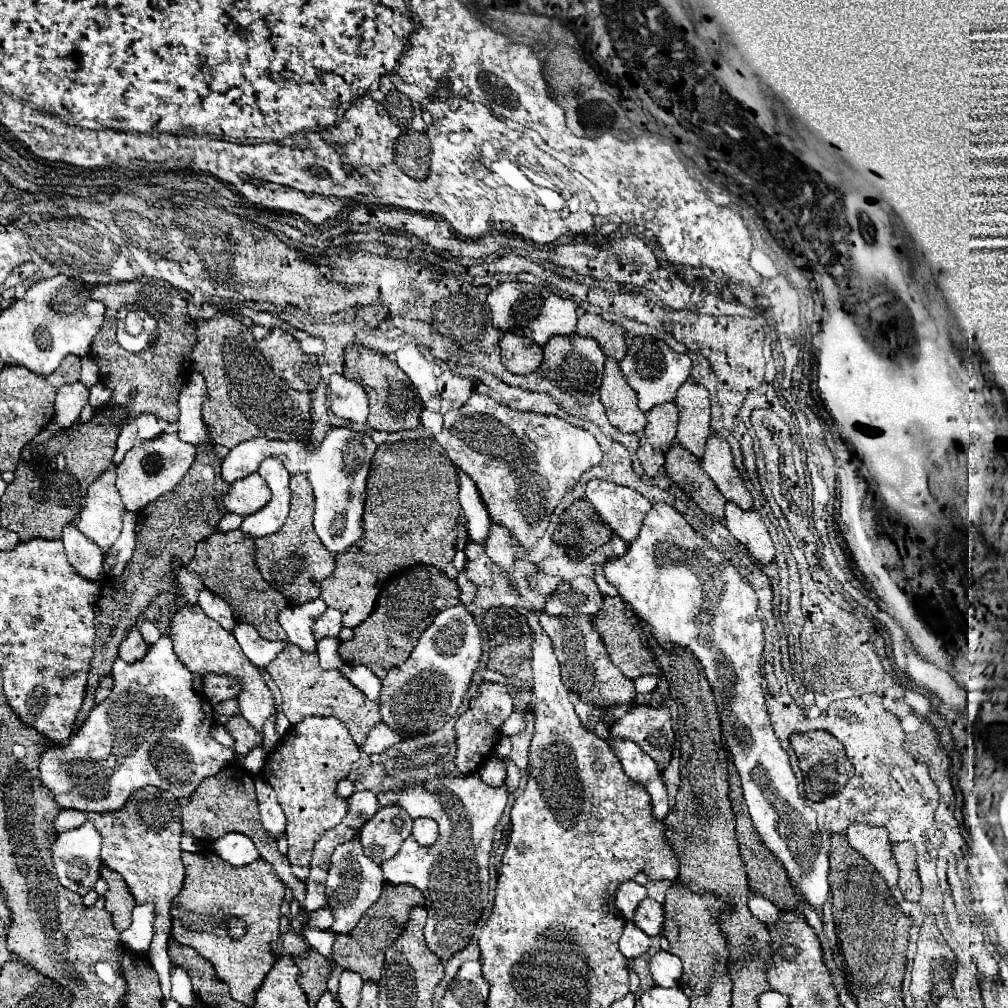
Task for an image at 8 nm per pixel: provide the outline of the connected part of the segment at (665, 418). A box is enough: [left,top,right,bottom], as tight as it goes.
[638,402,678,476]

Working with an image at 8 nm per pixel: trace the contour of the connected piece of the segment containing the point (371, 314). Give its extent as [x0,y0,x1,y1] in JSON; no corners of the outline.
[360,304,388,328]

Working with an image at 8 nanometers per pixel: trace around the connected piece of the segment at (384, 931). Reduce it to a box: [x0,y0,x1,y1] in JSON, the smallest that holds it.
[332,882,424,982]

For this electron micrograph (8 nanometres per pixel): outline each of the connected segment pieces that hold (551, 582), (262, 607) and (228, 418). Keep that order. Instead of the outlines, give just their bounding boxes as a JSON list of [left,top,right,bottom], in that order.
[[530,572,564,596],[186,530,288,640],[190,312,310,448]]

